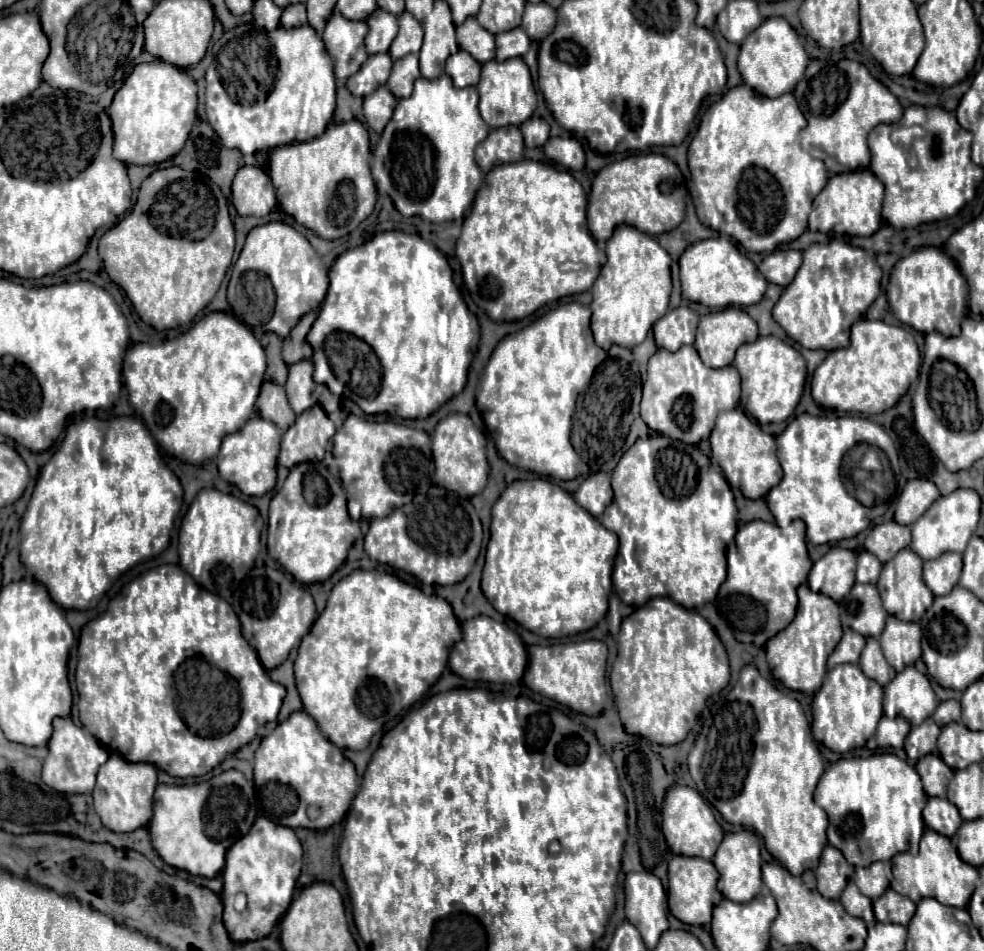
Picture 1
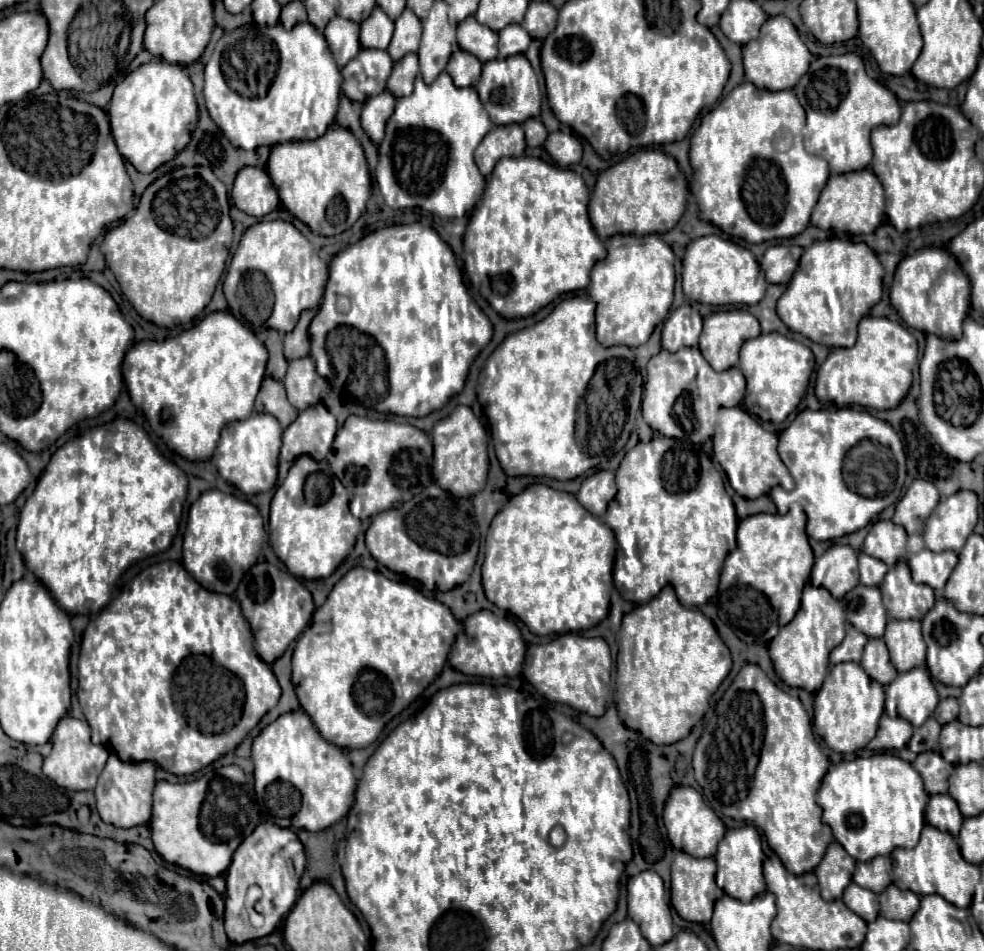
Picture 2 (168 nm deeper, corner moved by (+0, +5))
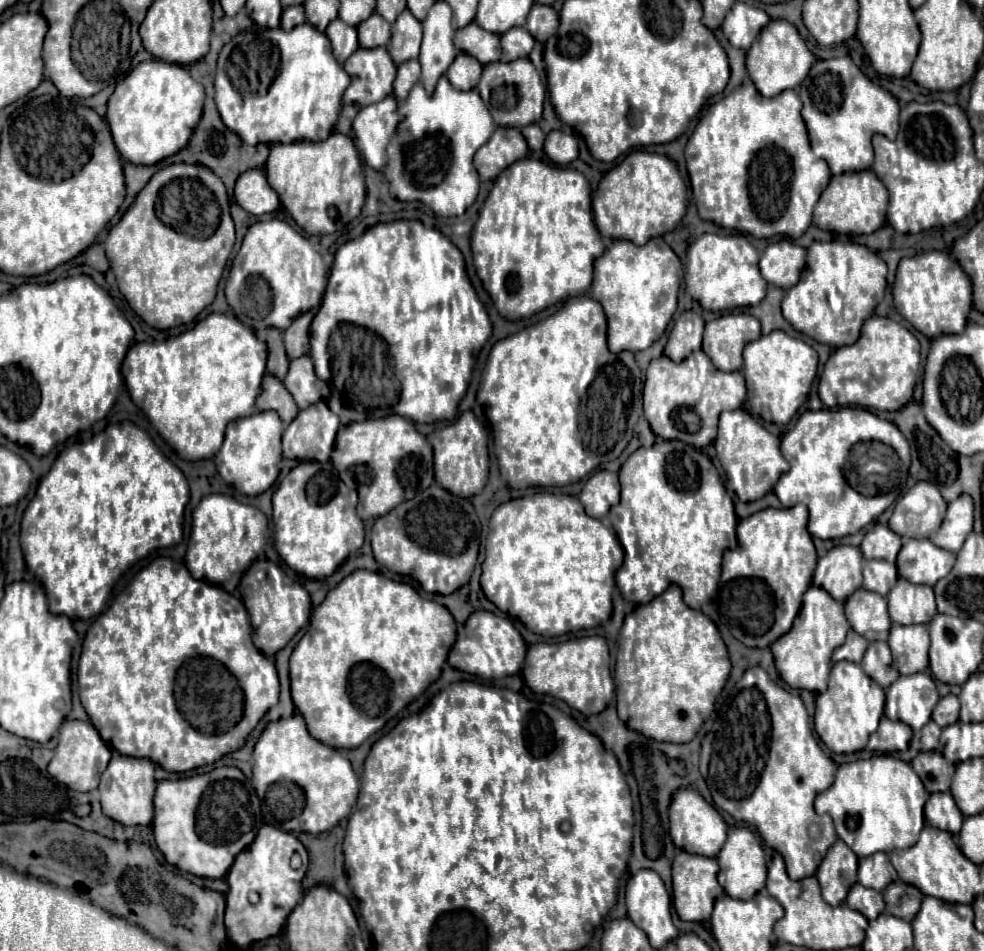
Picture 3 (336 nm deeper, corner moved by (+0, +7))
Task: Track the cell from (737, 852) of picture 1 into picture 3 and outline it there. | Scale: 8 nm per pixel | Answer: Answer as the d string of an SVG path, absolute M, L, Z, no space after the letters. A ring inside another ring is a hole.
M731 827L727 833L727 841L717 855L717 861L721 867L719 883L723 885L727 895L731 895L735 899L751 899L757 891L765 889L765 879L767 879L765 857L763 857L763 849L761 849L761 845L751 829Z

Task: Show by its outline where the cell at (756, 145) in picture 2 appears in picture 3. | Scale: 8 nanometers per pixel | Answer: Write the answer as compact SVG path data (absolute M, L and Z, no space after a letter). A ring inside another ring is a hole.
M745 81L741 87L705 111L689 137L685 159L699 217L725 229L749 233L755 239L769 239L775 235L785 235L791 239L801 237L811 225L811 213L821 191L831 179L827 163L813 157L807 129L801 119L799 95L789 89L773 99L765 99L751 81Z

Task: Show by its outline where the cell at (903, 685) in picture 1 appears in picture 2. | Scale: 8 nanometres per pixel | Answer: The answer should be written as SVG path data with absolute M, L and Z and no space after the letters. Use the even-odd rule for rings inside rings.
M925 667L899 673L885 687L885 713L889 717L903 717L913 727L921 727L937 703L939 695Z

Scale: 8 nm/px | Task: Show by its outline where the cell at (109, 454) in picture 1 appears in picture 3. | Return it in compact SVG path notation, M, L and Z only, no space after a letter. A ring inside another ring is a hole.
M131 421L113 423L107 429L103 429L101 433L97 433L91 441L73 443L73 445L65 447L57 455L49 473L39 481L37 493L31 499L31 503L27 505L23 519L21 519L21 549L23 549L23 555L25 555L25 563L27 563L27 569L31 573L35 573L37 579L43 583L47 599L49 599L49 611L53 611L55 615L67 615L69 619L93 619L93 617L97 617L103 611L103 607L106 607L115 581L121 577L121 573L131 563L139 561L141 557L145 557L147 553L151 553L155 549L171 547L171 545L177 545L181 541L181 537L183 537L181 525L183 525L183 513L185 513L187 501L189 501L189 485L187 485L185 475L165 455L159 453L159 449L155 447L155 443L147 435L147 431L143 431L141 427L137 427Z

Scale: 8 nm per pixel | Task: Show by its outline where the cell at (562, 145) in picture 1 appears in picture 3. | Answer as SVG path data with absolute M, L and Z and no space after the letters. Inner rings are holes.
M551 131L545 139L545 153L557 165L569 165L577 159L577 139L563 131Z

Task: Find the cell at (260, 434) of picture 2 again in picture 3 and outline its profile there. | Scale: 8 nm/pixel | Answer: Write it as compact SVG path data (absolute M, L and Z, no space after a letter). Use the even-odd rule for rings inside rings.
M257 411L249 417L231 421L225 431L225 441L215 455L219 475L227 483L231 483L241 495L259 495L267 491L279 475L283 429L285 425L275 411Z

